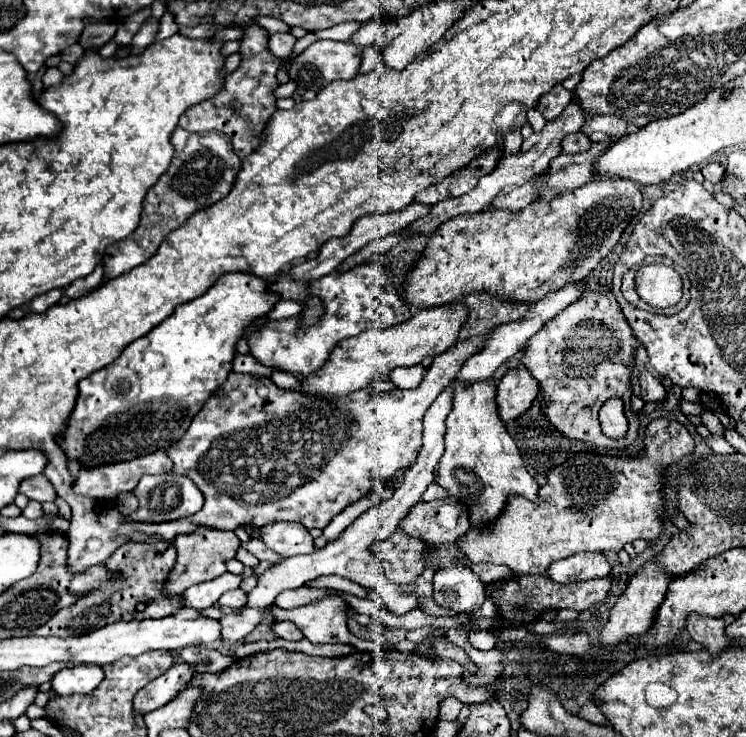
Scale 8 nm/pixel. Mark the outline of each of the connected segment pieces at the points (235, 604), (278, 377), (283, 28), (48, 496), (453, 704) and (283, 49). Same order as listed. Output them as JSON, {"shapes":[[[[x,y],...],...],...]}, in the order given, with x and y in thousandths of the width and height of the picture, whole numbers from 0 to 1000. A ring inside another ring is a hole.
{"shapes":[[[[322,798],[307,801],[307,803],[302,803],[302,806],[294,811],[296,825],[299,825],[299,822],[307,822],[307,825],[322,825],[327,822],[330,817],[331,806]]],[[[369,505],[363,510],[363,516],[379,529],[398,529],[401,526],[401,516],[393,507],[387,507],[387,505]]],[[[342,24],[342,30],[347,30],[361,43],[390,43],[390,38],[382,30],[369,27],[369,24]]],[[[52,643],[47,649],[36,649],[36,654],[31,654],[25,668],[42,678],[50,678],[50,681],[74,681],[74,676],[76,676],[74,662],[63,651],[60,643]]],[[[597,947],[591,955],[588,955],[588,974],[594,977],[610,977],[615,972],[615,963],[618,963],[618,953],[613,947]]],[[[361,46],[361,68],[371,79],[385,79],[395,62],[398,52],[393,46]]]]}

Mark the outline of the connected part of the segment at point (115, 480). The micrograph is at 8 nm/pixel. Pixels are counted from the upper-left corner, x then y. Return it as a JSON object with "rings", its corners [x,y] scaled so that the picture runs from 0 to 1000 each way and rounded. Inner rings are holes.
{"rings":[[[221,613],[200,616],[197,621],[178,621],[170,627],[154,627],[143,632],[111,635],[98,659],[101,670],[125,678],[154,681],[165,668],[178,668],[189,646],[229,640],[232,627]]]}

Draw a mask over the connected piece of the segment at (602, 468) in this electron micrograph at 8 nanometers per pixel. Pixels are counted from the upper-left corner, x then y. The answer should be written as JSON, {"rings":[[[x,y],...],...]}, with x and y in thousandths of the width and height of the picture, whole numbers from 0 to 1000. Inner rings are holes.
{"rings":[[[897,567],[875,570],[865,583],[865,616],[857,621],[819,621],[795,616],[763,619],[755,632],[739,638],[733,657],[723,662],[717,678],[685,670],[672,697],[647,716],[629,716],[613,735],[615,746],[631,765],[677,765],[690,779],[725,779],[733,782],[739,763],[771,754],[776,749],[830,749],[838,738],[862,730],[875,733],[889,716],[889,670],[886,670],[886,638],[897,630],[913,627],[929,613],[929,592],[924,583]]]}

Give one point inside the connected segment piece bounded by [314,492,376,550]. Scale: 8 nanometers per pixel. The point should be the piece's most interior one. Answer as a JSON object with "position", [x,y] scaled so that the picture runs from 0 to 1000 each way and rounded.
{"position":[472,695]}

